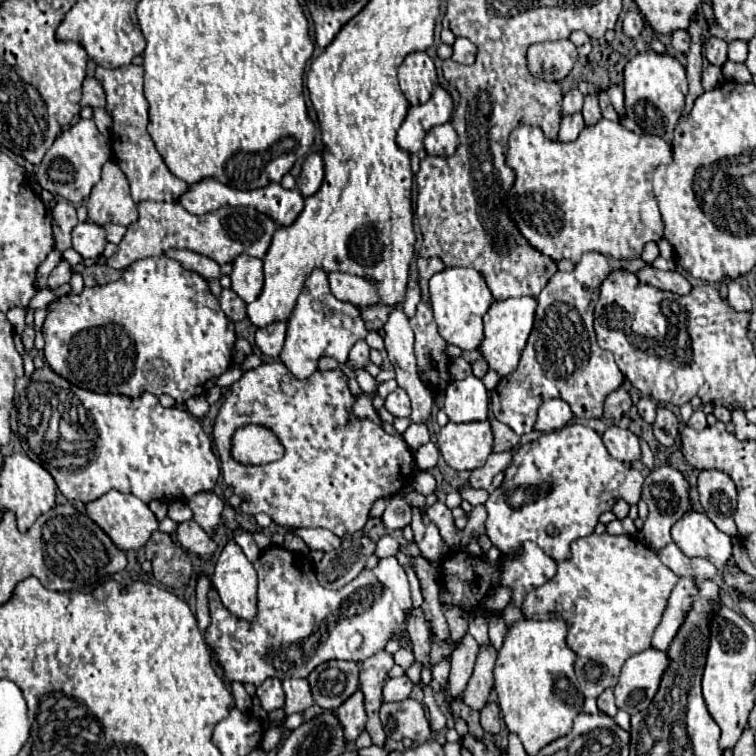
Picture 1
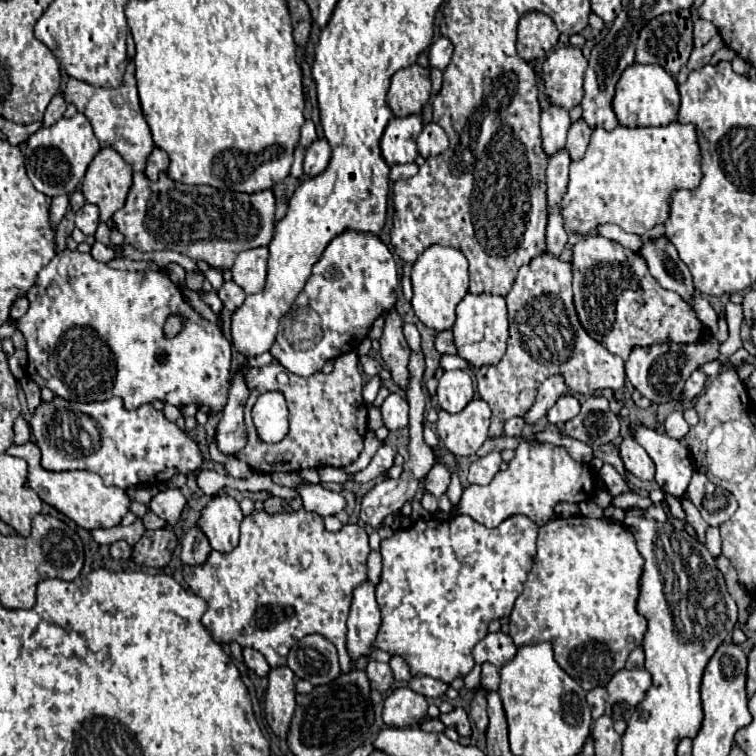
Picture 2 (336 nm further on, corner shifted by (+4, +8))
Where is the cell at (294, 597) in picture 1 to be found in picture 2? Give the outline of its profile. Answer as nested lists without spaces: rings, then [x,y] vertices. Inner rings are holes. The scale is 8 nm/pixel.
[[[303,508],[291,514],[253,512],[243,518],[241,540],[233,552],[221,554],[213,550],[205,564],[185,566],[183,580],[207,602],[207,612],[201,622],[217,644],[237,642],[241,648],[255,648],[267,658],[271,668],[277,668],[287,664],[287,654],[293,642],[309,634],[321,634],[337,646],[341,672],[347,674],[353,664],[345,648],[345,622],[353,590],[361,586],[361,582],[367,582],[369,552],[367,532],[359,524],[343,524],[339,532],[327,532],[323,528],[323,518],[319,514],[305,512]]]

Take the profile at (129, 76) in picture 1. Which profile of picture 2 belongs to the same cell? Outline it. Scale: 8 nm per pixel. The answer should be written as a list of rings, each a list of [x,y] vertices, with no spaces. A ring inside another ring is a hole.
[[[133,60],[125,62],[125,68],[121,72],[121,84],[117,88],[97,88],[87,82],[71,78],[65,86],[65,100],[75,104],[77,110],[83,112],[91,120],[101,148],[117,150],[123,156],[123,160],[133,168],[133,172],[145,172],[149,154],[153,152],[155,144],[151,140],[151,130],[149,130],[145,116],[141,112],[137,86],[135,86]]]

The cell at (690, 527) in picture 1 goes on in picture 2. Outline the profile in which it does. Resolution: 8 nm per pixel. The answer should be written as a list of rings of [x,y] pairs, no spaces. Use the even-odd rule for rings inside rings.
[[[631,426],[631,430],[633,438],[647,450],[651,460],[655,462],[655,482],[665,494],[671,494],[681,502],[695,472],[689,450],[681,446],[679,440],[663,436],[663,432],[645,426]]]

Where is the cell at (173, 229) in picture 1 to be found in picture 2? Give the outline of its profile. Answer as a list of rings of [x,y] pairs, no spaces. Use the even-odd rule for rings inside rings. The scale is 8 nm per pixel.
[[[133,174],[133,186],[129,198],[121,210],[113,214],[117,230],[125,236],[125,242],[137,250],[175,250],[191,260],[207,262],[209,266],[229,270],[239,252],[269,246],[275,232],[275,196],[271,190],[243,194],[231,190],[217,190],[213,186],[189,186],[171,180],[167,174],[159,176],[159,182],[151,182],[145,174]]]

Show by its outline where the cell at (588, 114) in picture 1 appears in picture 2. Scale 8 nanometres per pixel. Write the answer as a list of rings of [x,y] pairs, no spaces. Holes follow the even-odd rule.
[[[579,118],[577,122],[573,122],[567,138],[567,150],[571,160],[577,160],[585,154],[589,138],[591,138],[591,126],[585,122],[585,118]]]

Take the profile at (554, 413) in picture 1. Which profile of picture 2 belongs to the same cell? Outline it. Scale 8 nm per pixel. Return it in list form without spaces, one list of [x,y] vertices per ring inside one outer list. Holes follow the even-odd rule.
[[[563,394],[557,404],[547,412],[547,420],[551,424],[565,424],[573,416],[579,414],[579,400],[571,394]]]

